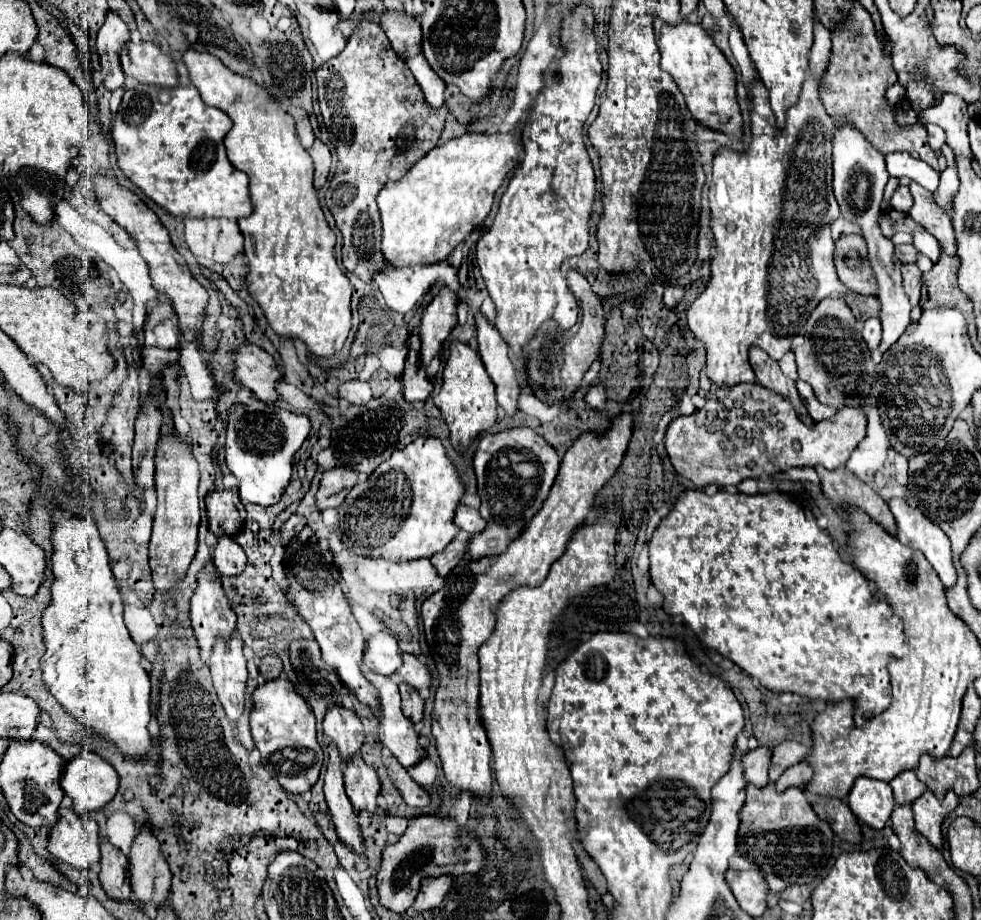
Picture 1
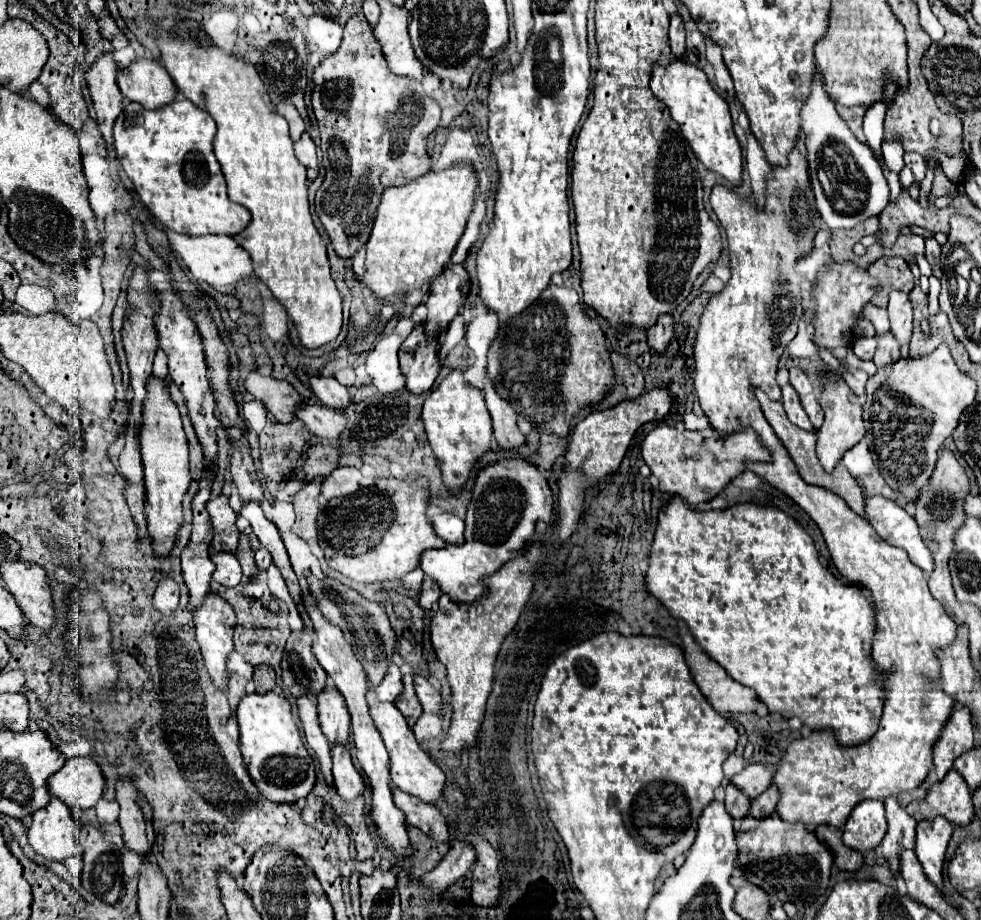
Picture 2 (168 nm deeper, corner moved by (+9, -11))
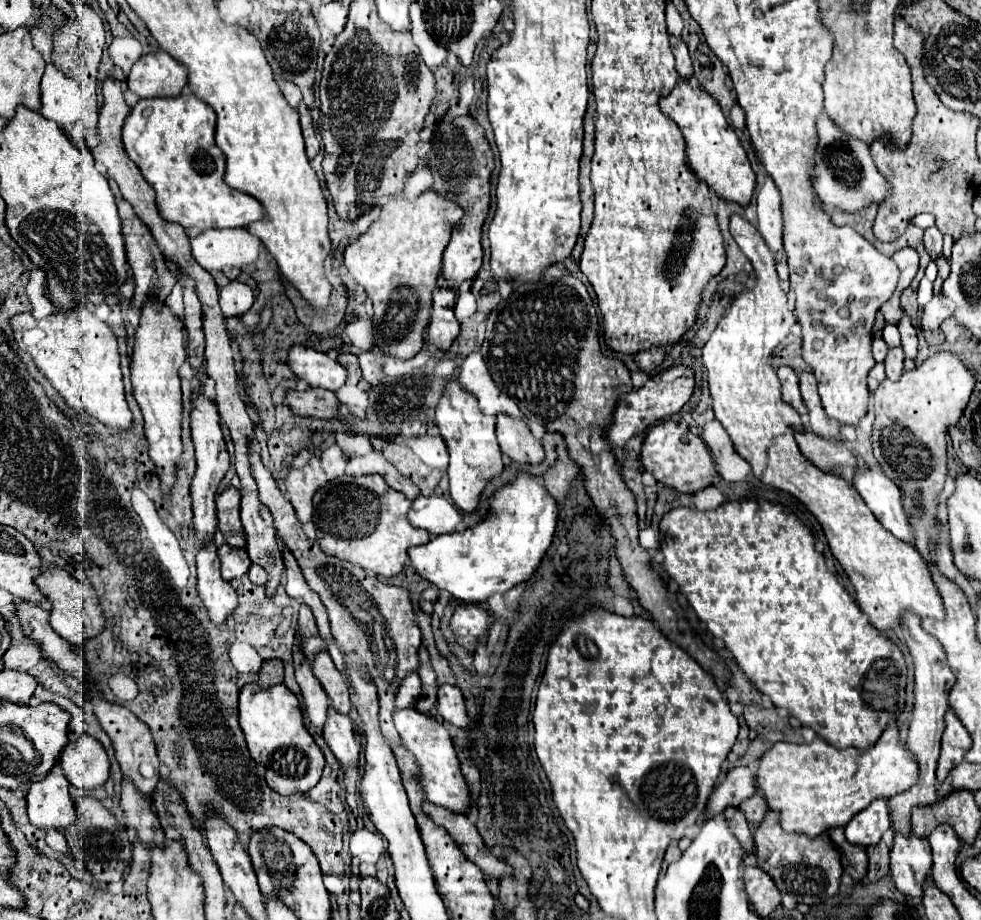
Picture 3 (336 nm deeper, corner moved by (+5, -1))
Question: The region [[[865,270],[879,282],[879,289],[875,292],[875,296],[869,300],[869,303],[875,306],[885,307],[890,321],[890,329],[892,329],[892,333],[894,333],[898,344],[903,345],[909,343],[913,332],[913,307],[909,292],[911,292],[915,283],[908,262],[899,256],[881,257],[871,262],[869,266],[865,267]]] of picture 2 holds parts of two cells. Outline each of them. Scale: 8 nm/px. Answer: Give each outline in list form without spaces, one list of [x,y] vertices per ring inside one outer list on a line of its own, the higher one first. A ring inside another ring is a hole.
[[[899,256],[881,257],[871,262],[865,270],[879,282],[879,289],[869,300],[869,303],[875,306],[886,308],[891,290],[900,289],[909,293],[915,284],[908,262]]]
[[[900,289],[891,290],[886,309],[890,321],[890,329],[892,329],[898,344],[909,343],[913,332],[913,307],[909,293]]]

